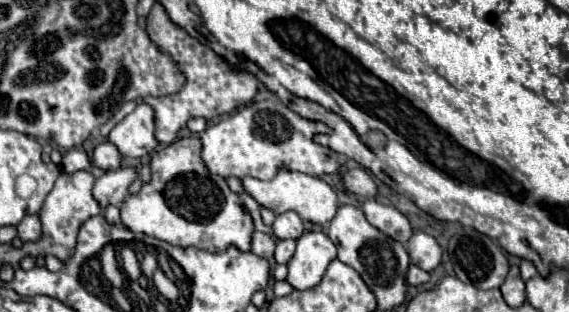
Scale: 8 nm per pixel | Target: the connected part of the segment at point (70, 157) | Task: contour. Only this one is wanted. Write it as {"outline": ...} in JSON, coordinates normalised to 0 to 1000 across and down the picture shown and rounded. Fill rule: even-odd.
{"outline":[[[118,481],[111,494],[111,513],[107,513],[107,545],[125,558],[125,551],[135,551],[135,545],[156,545],[160,519],[156,519],[156,500],[146,487],[146,481]]]}

